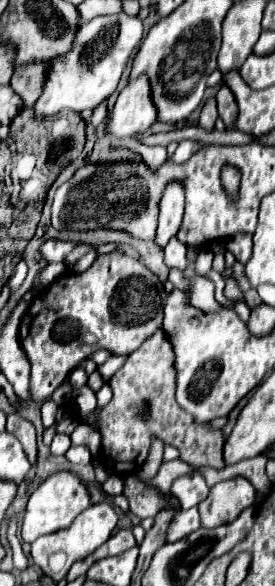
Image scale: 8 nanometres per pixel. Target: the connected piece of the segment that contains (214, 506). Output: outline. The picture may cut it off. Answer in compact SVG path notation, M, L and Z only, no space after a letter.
M235 476L231 480L219 482L209 490L209 496L199 504L201 526L215 528L221 524L229 524L239 516L243 508L255 504L255 488L243 478Z

